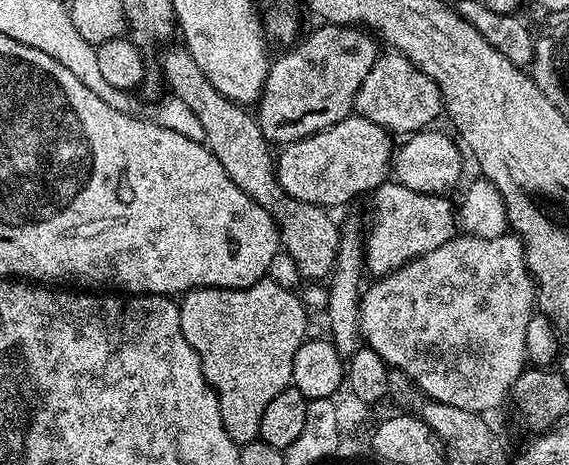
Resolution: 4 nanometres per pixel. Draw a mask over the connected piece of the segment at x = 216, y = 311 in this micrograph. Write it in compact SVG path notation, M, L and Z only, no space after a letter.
M263 278L247 288L191 288L178 304L180 330L184 330L184 338L188 338L192 350L202 359L204 378L218 395L224 430L228 430L228 438L239 446L259 439L264 409L280 390L291 387L296 350L308 339L306 308L301 298L270 279Z

